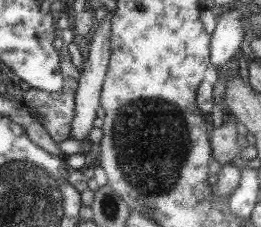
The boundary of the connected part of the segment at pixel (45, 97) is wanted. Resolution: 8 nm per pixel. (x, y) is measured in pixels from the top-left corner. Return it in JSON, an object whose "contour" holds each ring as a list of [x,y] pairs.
{"contour":[[[67,46],[58,50],[61,60],[61,72],[63,72],[63,87],[54,93],[32,87],[23,92],[24,102],[39,110],[41,118],[45,120],[45,126],[52,139],[57,143],[69,140],[71,123],[75,114],[75,99],[79,86],[79,70],[71,64],[71,56],[67,52]]]}

